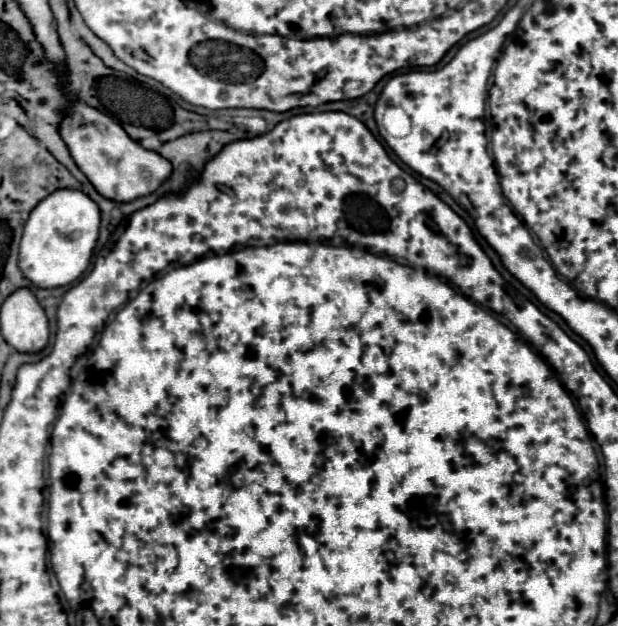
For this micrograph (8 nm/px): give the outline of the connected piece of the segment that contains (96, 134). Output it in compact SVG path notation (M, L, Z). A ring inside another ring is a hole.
M74 105L74 109L62 117L62 141L66 141L74 163L86 173L96 191L112 201L134 201L136 197L148 195L156 191L172 171L164 157L140 147L128 137L118 121L98 109L90 109L90 105ZM142 173L148 173L148 177Z

